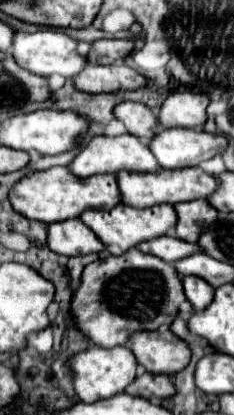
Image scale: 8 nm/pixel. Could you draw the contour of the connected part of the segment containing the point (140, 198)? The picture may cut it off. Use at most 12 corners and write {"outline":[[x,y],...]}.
{"outline":[[200,167],[120,171],[122,203],[152,207],[210,197],[218,181]]}

